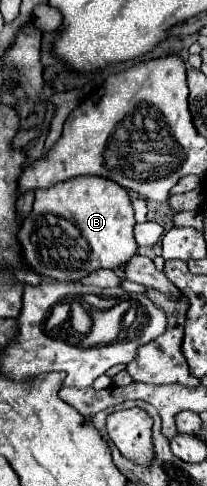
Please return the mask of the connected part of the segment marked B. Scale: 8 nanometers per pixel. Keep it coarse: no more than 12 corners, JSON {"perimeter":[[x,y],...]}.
{"perimeter":[[123,187],[35,193],[17,241],[33,273],[81,281],[137,255]]}

